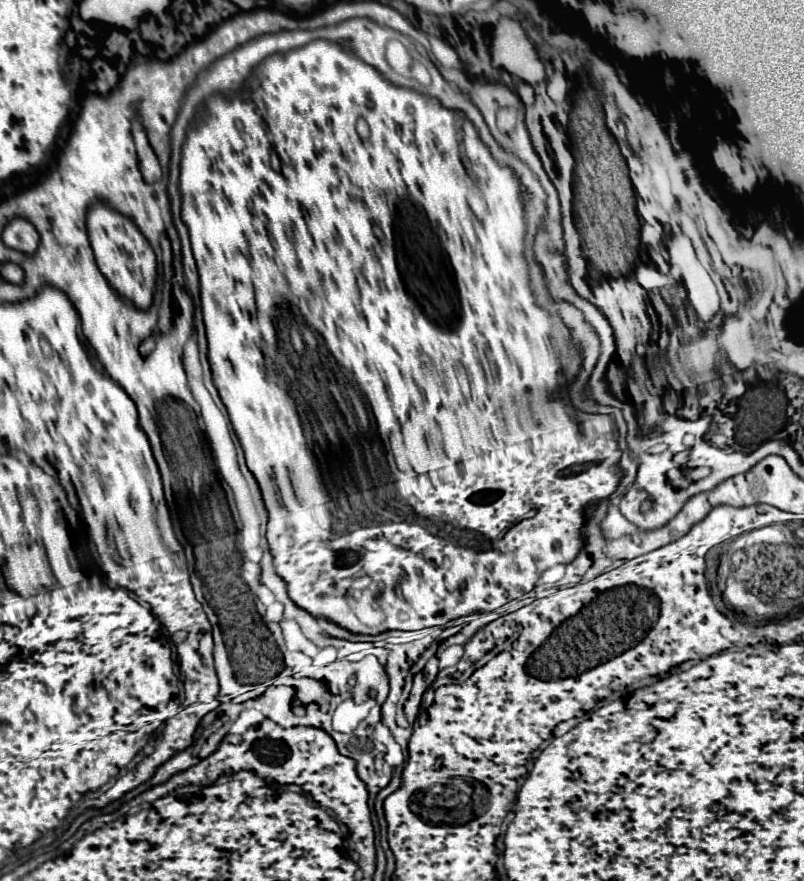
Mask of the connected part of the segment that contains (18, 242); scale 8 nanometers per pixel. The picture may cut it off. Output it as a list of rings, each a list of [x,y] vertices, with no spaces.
[[[15,218],[7,224],[7,228],[3,232],[3,242],[19,252],[33,254],[37,250],[37,244],[39,244],[39,234],[29,220]]]

